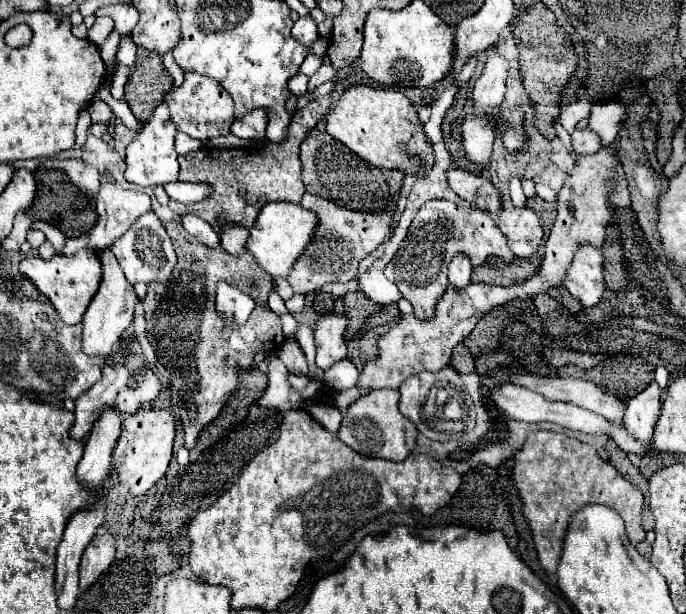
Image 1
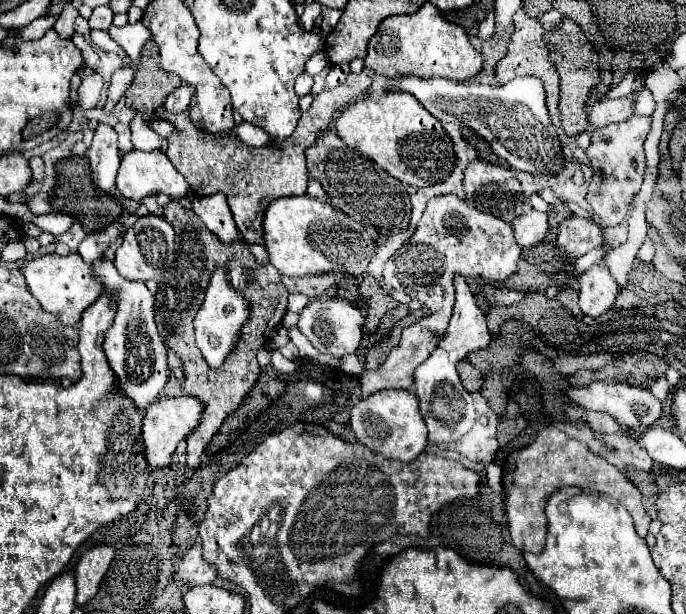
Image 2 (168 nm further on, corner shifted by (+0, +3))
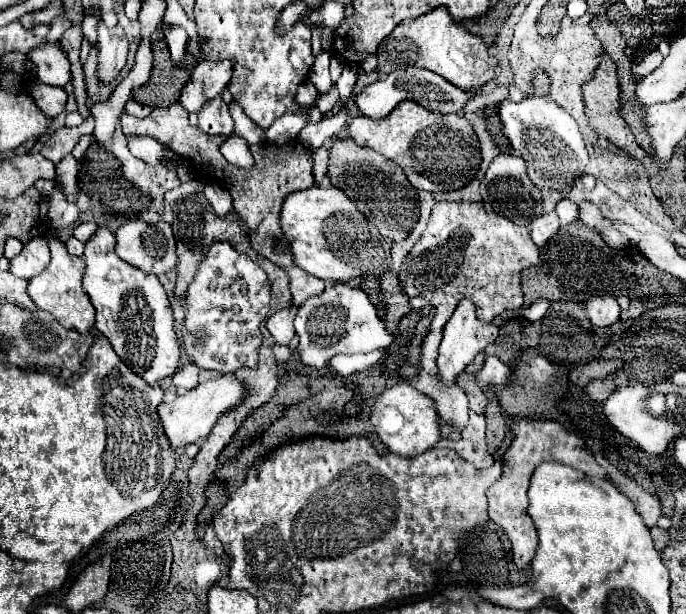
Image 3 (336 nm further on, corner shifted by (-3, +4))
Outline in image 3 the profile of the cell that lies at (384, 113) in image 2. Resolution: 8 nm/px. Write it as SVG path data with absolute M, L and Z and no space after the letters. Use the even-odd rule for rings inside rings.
M404 100L386 120L356 116L348 124L350 136L358 146L368 146L388 160L396 162L418 190L448 192L464 188L480 170L478 136L472 124L460 114L442 114L422 108L418 102ZM430 154L434 164L430 164Z

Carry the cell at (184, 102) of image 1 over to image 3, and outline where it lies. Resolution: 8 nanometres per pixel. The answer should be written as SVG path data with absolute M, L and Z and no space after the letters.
M214 98L212 102L204 104L198 112L198 128L206 134L224 134L228 136L234 130L234 120L228 114L228 104L222 98Z

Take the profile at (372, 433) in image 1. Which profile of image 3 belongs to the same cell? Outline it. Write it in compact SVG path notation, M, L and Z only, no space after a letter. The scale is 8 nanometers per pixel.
M406 382L384 390L384 394L376 402L376 408L370 414L370 426L390 452L408 458L434 448L436 442L442 438L434 400L430 400L426 394L418 392Z

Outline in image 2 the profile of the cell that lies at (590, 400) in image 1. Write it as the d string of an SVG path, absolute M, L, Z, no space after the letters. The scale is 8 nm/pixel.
M595 381L591 385L585 387L569 387L563 391L573 403L579 403L585 409L593 409L593 411L609 411L613 413L613 417L629 427L631 431L639 431L639 429L647 429L651 423L655 423L661 415L661 401L657 401L647 389L643 387L633 387L633 385L625 385L625 383L605 383L605 381Z

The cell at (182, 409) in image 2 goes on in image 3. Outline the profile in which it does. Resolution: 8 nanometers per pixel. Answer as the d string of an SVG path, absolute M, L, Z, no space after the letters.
M224 374L218 378L210 378L196 388L188 390L182 396L176 396L170 402L162 402L158 406L160 420L164 424L166 436L172 444L172 448L186 446L186 444L202 444L204 438L210 434L210 430L216 426L218 418L230 410L234 410L244 398L248 396L248 388L242 380L234 378L232 374Z

